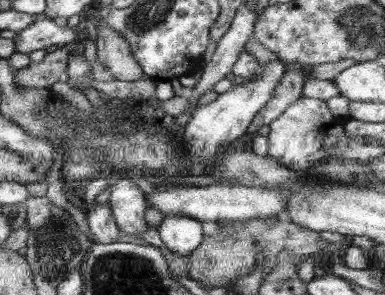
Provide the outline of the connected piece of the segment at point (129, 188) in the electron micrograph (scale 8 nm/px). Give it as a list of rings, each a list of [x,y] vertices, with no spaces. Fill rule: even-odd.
[[[124,178],[114,183],[107,198],[110,210],[119,230],[130,236],[142,238],[148,223],[144,218],[146,199],[142,191],[132,180]]]

